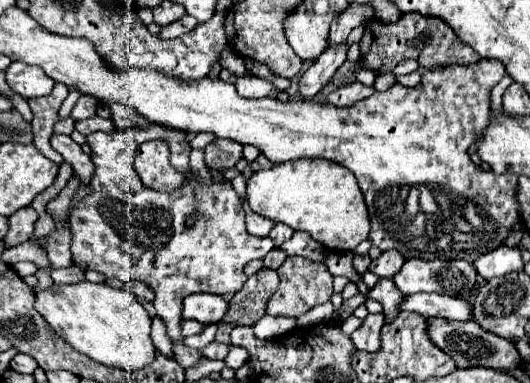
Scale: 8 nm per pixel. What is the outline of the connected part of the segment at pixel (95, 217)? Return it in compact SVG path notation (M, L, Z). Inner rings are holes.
M148 124L146 128L134 128L134 130L110 130L110 132L96 132L96 134L90 134L88 136L88 144L90 144L90 148L92 148L92 154L90 154L90 158L94 160L94 176L92 176L92 180L90 180L90 190L92 190L92 194L88 194L74 210L72 210L72 214L70 214L70 220L68 220L68 224L70 224L70 230L72 230L72 246L70 246L70 250L72 250L72 260L74 260L74 264L80 268L80 270L96 270L96 272L100 272L100 274L104 274L106 278L118 278L118 280L122 280L122 282L132 282L132 280L140 280L140 282L146 282L152 290L154 290L154 294L156 294L156 300L154 300L154 306L156 306L156 314L164 320L164 324L166 324L166 328L168 328L168 336L170 336L170 340L184 340L182 338L182 334L180 334L180 322L182 322L182 318L180 318L180 310L182 310L182 300L186 298L186 296L190 296L190 294L196 294L196 292L202 292L202 290L214 290L216 294L226 294L226 292L238 292L242 286L244 286L244 282L248 280L248 276L244 274L244 266L248 264L248 262L252 262L252 260L258 260L258 258L264 258L272 248L274 248L274 242L266 236L266 238L256 238L256 236L252 236L252 234L248 234L246 232L246 228L244 228L244 210L242 210L242 200L240 200L240 196L236 194L236 190L232 188L232 182L228 182L228 180L222 180L222 182L218 182L218 180L210 180L210 182L206 182L206 184L202 184L202 182L198 182L198 178L194 178L192 176L192 168L190 168L190 160L188 160L188 156L190 156L190 144L188 144L188 134L186 132L178 132L178 130L168 130L168 128L164 128L162 124ZM158 138L164 138L166 142L168 142L168 146L170 146L170 150L172 150L172 166L178 170L178 172L182 172L184 174L184 182L180 184L180 188L176 188L174 192L158 192L158 190L152 190L152 188L146 188L144 184L142 184L142 180L138 178L138 172L134 170L134 156L136 156L136 150L138 150L138 146L142 144L142 142L146 142L146 140L158 140ZM192 216L196 216L196 220L194 220L194 224L192 226L188 226L186 222L192 218Z

